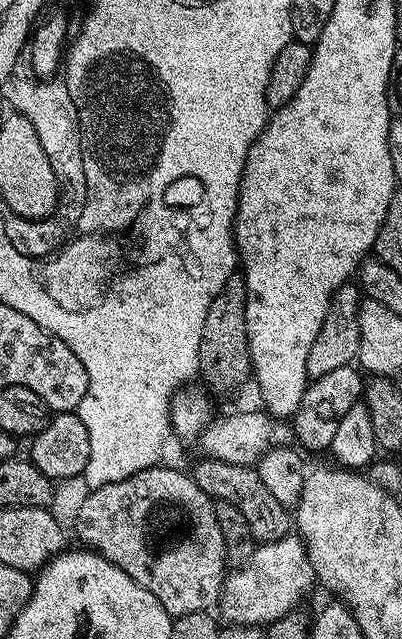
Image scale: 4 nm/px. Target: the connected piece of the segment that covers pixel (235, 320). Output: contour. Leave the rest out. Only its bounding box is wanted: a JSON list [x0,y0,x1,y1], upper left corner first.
[199,272,253,394]

